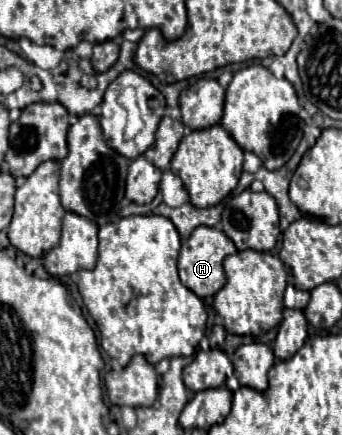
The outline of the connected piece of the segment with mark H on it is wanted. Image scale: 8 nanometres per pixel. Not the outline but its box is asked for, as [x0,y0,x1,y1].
[179,226,237,298]

